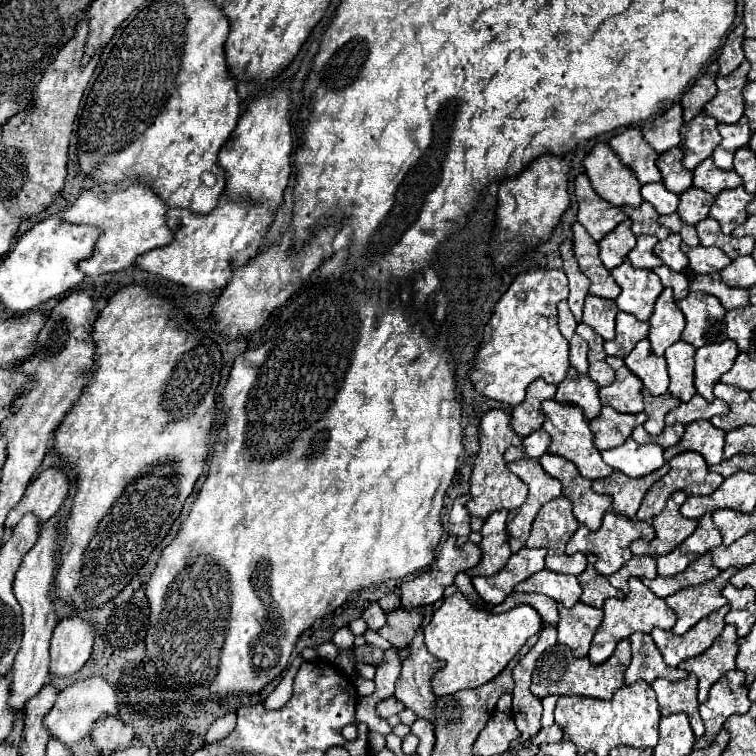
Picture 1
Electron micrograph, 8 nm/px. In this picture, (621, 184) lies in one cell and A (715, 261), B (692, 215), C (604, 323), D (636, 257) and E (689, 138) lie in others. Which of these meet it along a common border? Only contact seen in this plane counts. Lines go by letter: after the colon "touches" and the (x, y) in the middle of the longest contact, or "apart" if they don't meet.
A: apart
B: apart
C: apart
D: apart
E: apart

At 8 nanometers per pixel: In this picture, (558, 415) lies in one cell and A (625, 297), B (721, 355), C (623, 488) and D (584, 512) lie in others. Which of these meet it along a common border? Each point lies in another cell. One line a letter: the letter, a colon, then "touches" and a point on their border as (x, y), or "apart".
A: apart
B: apart
C: touches (604, 477)
D: touches (571, 462)

